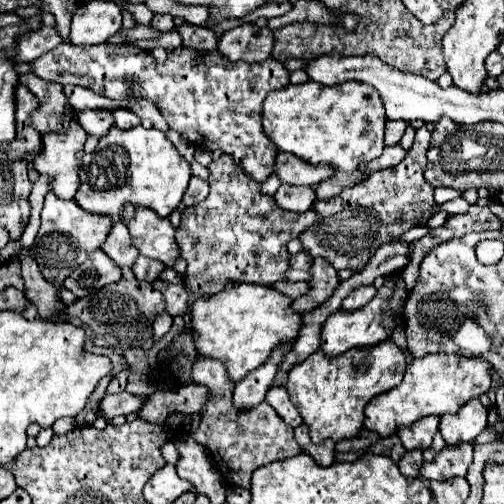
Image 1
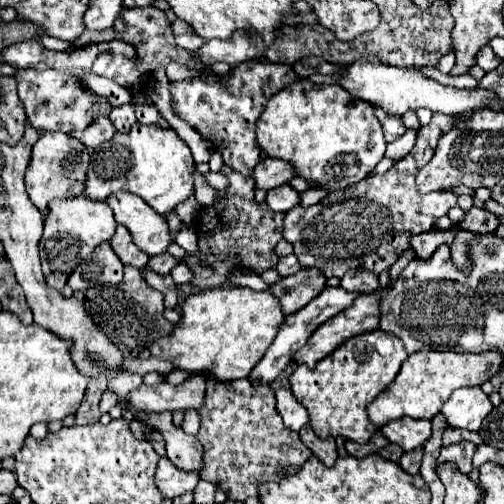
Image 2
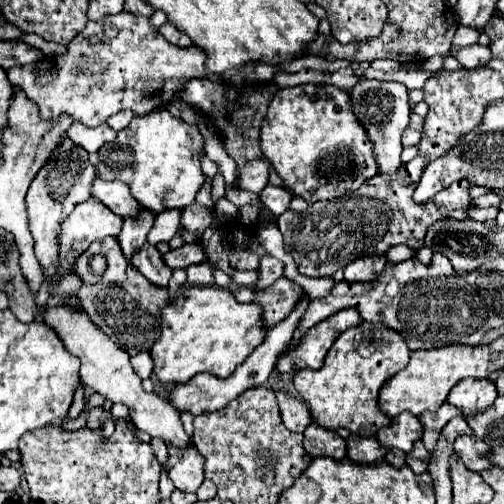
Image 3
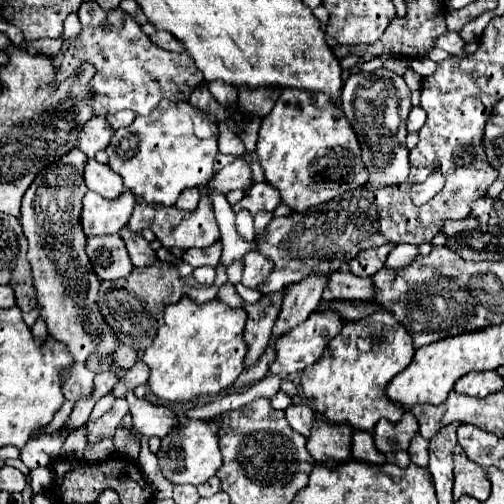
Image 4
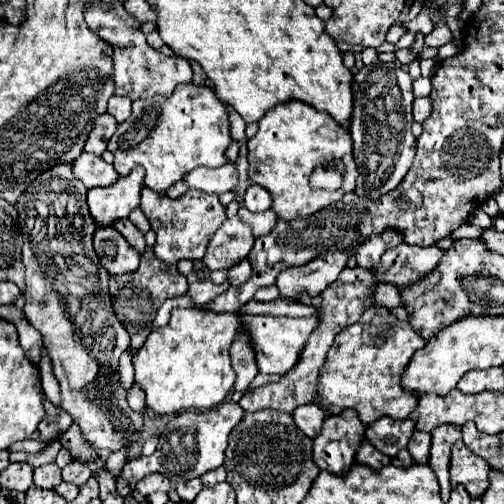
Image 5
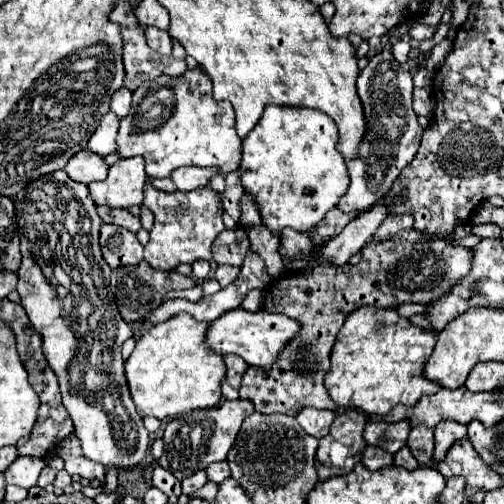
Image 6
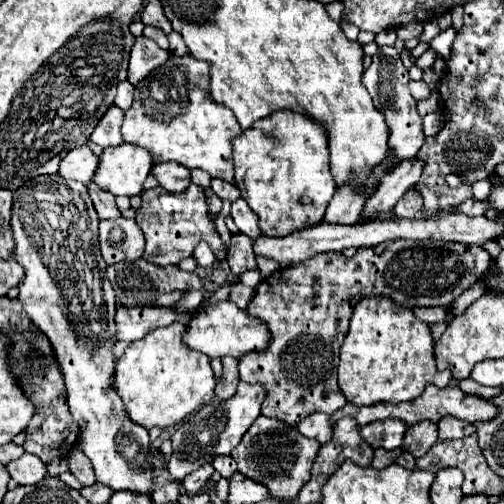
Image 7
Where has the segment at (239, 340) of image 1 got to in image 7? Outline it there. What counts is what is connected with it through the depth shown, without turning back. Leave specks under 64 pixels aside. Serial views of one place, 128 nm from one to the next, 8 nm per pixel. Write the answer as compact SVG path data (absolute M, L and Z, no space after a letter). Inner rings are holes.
M180 322L156 328L132 342L116 364L116 390L120 390L132 420L144 428L174 426L214 398L216 380L210 358L184 344L184 330L186 326Z

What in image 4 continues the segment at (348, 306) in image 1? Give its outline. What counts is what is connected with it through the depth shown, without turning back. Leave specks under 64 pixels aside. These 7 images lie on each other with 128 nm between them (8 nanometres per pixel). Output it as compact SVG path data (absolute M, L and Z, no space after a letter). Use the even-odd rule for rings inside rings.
M386 244L386 246L374 248L374 250L358 252L358 256L352 258L352 262L350 262L350 272L356 274L356 276L372 276L372 274L376 274L384 266L386 256L388 256L388 252L392 248L394 248L394 244Z

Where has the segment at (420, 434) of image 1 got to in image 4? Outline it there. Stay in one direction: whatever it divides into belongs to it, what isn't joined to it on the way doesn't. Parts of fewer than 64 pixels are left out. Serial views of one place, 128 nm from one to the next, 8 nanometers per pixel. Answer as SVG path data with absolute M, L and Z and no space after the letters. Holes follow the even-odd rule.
M404 412L402 420L396 424L380 420L374 428L374 442L382 454L408 450L408 444L416 432L418 432L418 420L410 412Z

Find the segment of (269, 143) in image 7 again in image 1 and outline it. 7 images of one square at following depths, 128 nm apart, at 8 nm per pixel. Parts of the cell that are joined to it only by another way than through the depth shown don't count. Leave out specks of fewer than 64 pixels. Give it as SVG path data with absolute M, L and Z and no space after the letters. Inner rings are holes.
M304 82L298 86L288 84L278 92L272 92L264 100L262 110L262 126L266 136L276 144L280 152L292 152L310 164L328 162L336 168L336 172L354 172L362 162L370 162L384 150L384 124L386 114L382 100L370 84L364 82L344 82L340 86L324 86L316 82Z

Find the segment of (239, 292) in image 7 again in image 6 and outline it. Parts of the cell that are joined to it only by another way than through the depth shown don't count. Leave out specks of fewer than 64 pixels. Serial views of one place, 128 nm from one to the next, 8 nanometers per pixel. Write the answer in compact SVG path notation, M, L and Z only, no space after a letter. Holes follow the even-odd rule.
M252 290L244 302L242 302L242 308L248 310L248 312L258 312L262 310L262 300L264 300L264 292L262 290Z

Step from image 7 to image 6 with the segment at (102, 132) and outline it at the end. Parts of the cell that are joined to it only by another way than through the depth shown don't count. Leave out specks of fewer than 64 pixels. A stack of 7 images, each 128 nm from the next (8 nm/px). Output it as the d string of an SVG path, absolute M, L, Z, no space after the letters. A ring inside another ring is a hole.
M114 112L104 114L100 126L92 134L92 138L88 140L88 150L96 152L100 156L106 156L106 154L116 152L116 132L118 132L118 124L120 124L120 118Z

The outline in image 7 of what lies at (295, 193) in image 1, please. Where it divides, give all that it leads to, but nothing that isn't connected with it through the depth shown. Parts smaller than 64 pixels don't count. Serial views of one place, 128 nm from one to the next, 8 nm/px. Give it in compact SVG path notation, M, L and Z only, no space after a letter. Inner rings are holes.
M238 198L234 204L232 204L232 212L230 216L234 218L236 226L240 232L244 232L246 236L250 236L252 240L256 240L262 232L258 228L258 220L256 220L256 214L248 208L246 200L244 198Z

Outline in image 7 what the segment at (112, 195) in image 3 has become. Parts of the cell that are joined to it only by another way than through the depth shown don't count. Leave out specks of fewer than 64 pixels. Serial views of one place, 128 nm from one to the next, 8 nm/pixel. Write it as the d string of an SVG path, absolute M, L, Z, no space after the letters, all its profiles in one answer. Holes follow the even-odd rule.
M84 144L80 148L72 148L66 158L60 162L60 176L80 180L82 184L88 184L98 168L98 156L92 154L92 150Z

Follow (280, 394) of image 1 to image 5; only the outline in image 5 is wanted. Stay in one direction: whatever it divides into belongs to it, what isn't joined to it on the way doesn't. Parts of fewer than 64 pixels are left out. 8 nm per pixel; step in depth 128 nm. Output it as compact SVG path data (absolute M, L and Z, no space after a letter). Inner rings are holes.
M304 404L304 406L298 406L294 412L294 422L296 426L308 436L308 438L316 438L320 428L322 428L322 422L324 422L324 410L318 406L318 404Z

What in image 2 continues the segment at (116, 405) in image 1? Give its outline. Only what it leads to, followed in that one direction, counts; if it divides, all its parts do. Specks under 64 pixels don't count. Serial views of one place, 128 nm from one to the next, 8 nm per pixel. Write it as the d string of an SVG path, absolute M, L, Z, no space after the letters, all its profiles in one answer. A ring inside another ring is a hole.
M192 376L182 386L160 382L158 386L142 384L126 396L126 410L140 412L176 412L176 410L198 410L204 404L204 378Z

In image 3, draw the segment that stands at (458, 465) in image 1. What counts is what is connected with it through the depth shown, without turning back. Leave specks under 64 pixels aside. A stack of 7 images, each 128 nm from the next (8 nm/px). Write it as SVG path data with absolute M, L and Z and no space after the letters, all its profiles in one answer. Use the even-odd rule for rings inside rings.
M460 436L454 442L454 452L460 456L464 466L472 472L482 472L492 466L486 458L488 450L490 450L490 446L482 440L478 440L476 436Z

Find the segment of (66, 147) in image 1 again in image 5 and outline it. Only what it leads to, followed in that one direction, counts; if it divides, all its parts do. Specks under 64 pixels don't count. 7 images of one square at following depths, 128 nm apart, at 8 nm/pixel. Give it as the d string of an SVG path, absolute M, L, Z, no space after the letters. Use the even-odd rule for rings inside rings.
M56 164L52 166L48 172L42 172L34 186L28 186L26 192L18 198L18 214L20 214L20 228L24 232L24 254L22 254L22 262L26 266L26 292L24 292L24 298L26 298L26 306L24 306L24 314L28 318L28 322L42 334L44 338L44 348L48 350L50 358L52 358L52 366L54 366L54 376L56 380L60 382L60 390L62 390L62 410L66 410L74 422L80 426L84 438L100 452L114 452L114 450L120 450L124 448L126 444L130 444L132 440L140 440L140 430L142 430L142 412L132 412L128 402L126 402L126 390L120 388L118 384L118 358L120 354L130 346L130 334L126 332L126 328L118 322L118 318L114 316L114 310L112 310L112 302L110 302L110 294L108 294L108 272L104 272L100 260L96 258L96 252L92 248L92 234L96 230L96 224L92 224L92 216L88 212L88 206L86 206L86 188L84 184L80 184L80 180L74 178L72 174L72 164Z

